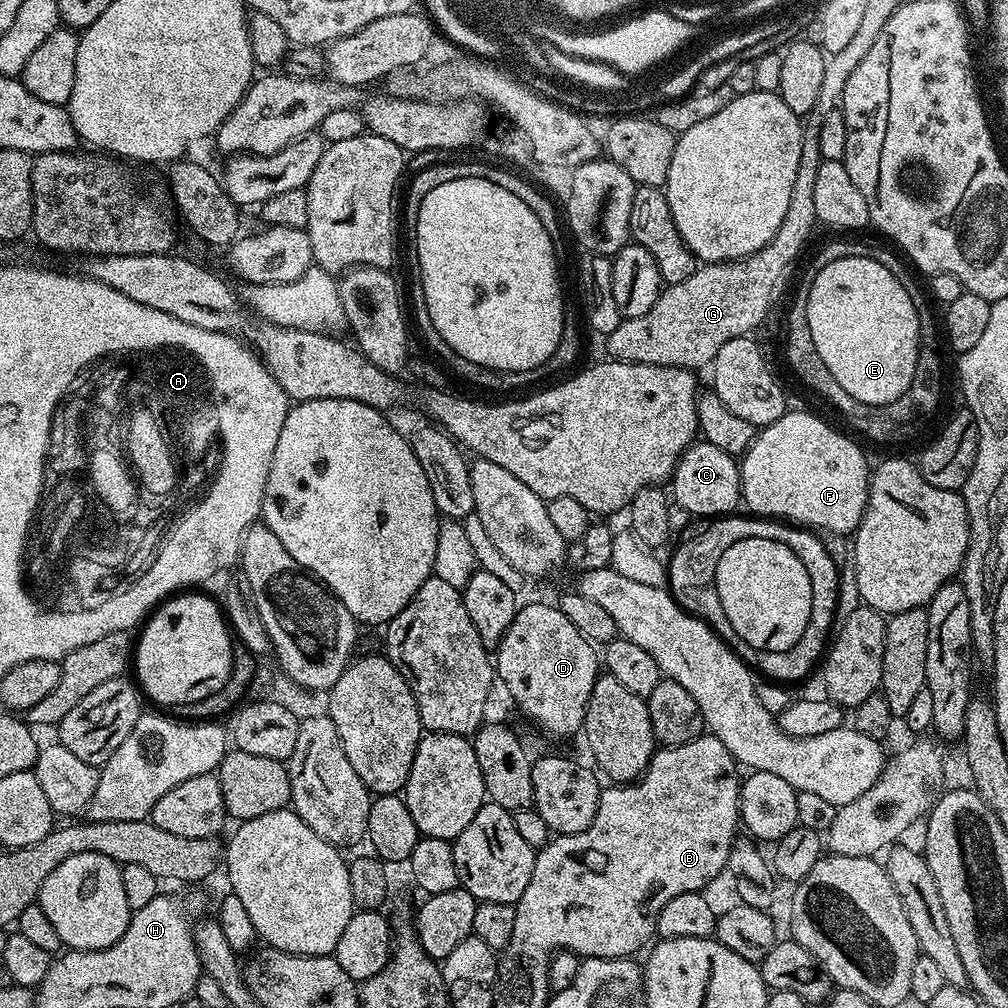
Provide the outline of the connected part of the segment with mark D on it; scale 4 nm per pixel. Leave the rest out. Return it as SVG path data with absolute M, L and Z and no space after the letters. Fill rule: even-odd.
M528 604L517 611L514 622L504 632L494 652L494 672L504 683L512 700L548 736L572 736L584 727L584 715L594 690L594 682L602 675L602 656L597 645L592 644L574 627L574 622L562 614L558 606Z

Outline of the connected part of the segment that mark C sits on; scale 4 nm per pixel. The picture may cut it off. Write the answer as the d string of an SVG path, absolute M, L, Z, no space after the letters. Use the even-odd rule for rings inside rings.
M694 442L680 455L676 471L670 477L670 496L675 504L685 507L692 518L719 518L741 507L740 466L737 457L703 442Z

